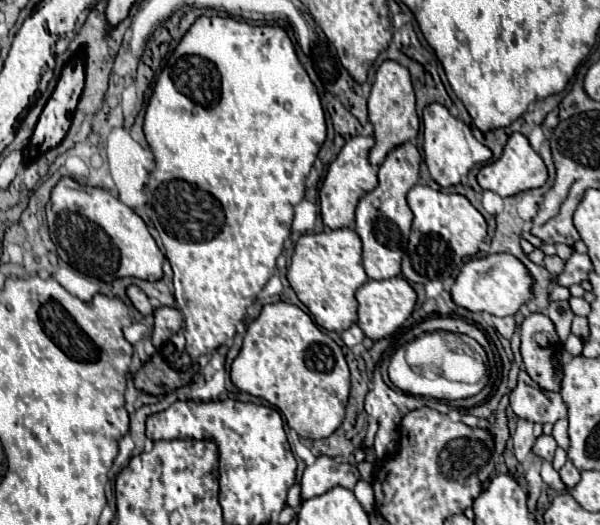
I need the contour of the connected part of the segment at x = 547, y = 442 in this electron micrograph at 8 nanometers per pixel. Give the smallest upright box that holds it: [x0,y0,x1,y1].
[533,435,557,461]

